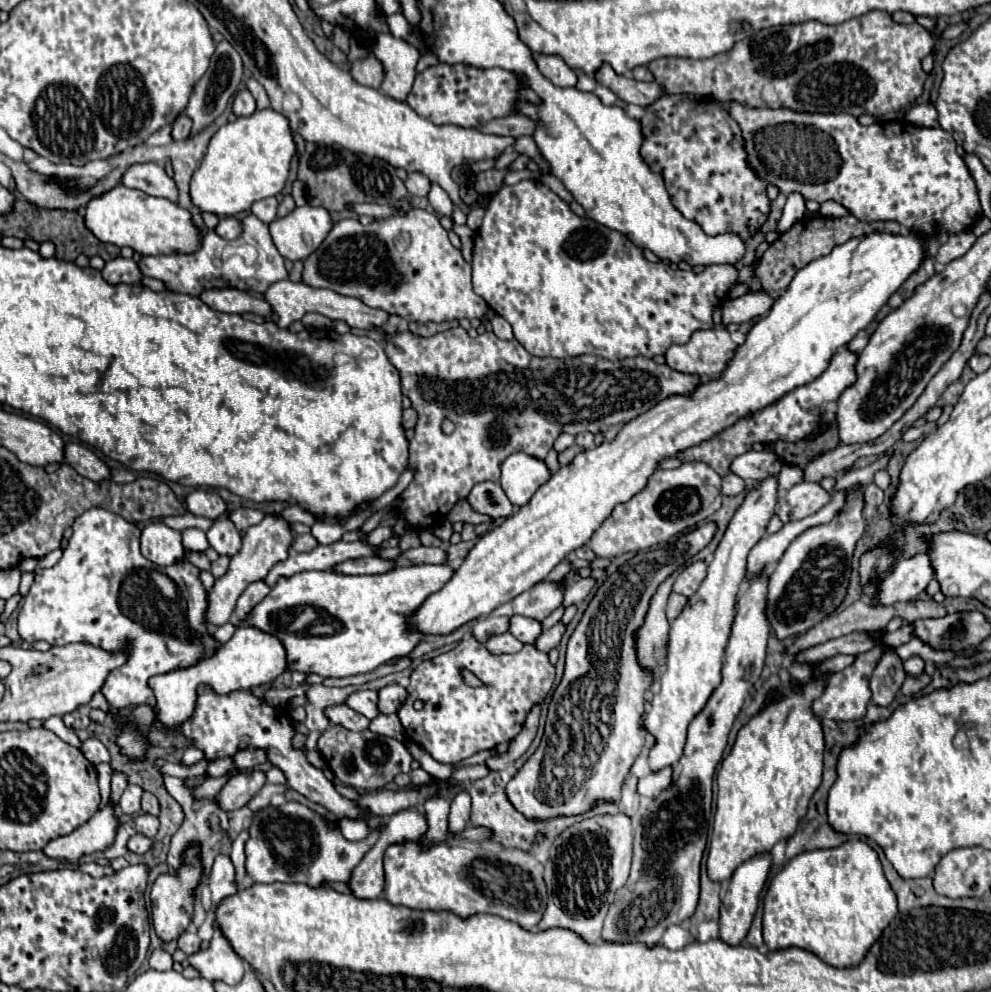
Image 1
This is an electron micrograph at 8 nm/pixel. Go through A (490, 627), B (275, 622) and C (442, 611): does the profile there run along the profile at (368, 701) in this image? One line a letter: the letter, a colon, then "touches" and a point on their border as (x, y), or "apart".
A: apart
B: apart
C: apart

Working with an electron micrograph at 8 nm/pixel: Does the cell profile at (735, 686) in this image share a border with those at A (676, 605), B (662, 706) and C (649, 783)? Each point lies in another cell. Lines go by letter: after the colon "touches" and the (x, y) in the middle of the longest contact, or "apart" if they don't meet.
A: apart
B: touches (710, 694)
C: touches (666, 788)

